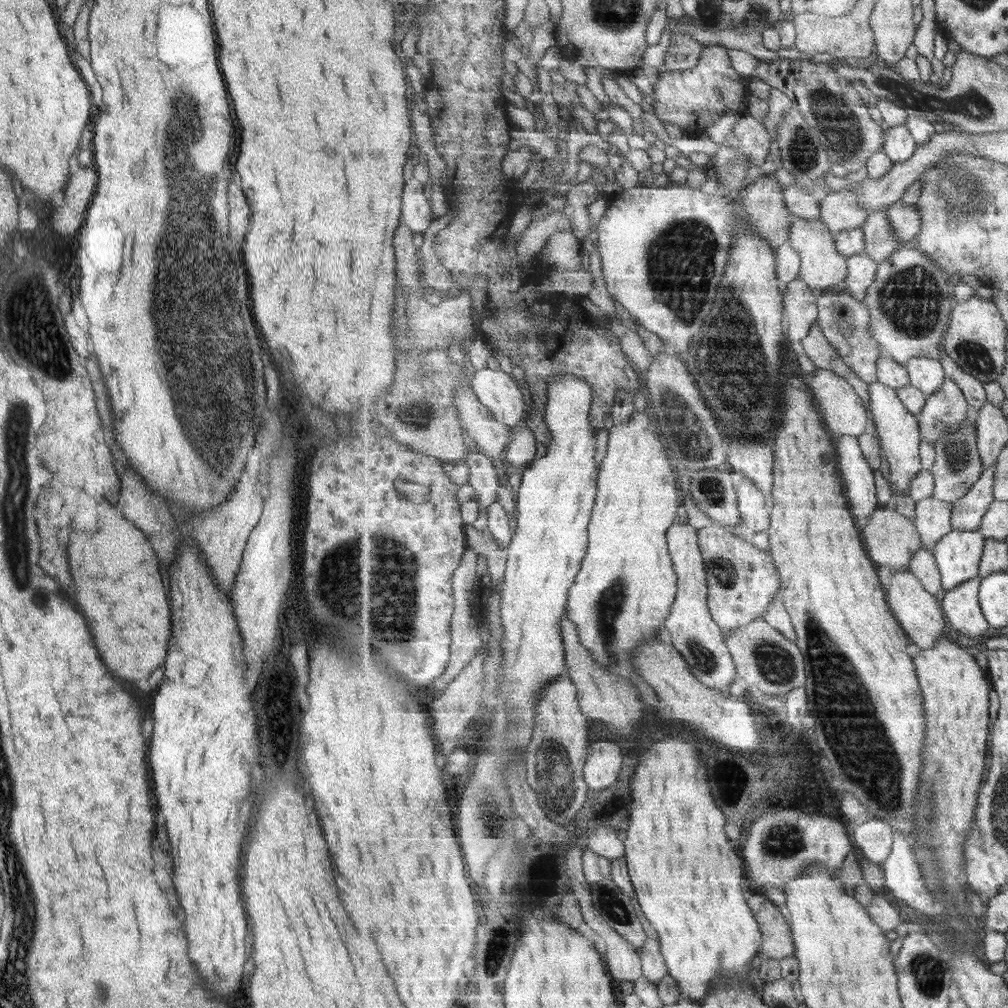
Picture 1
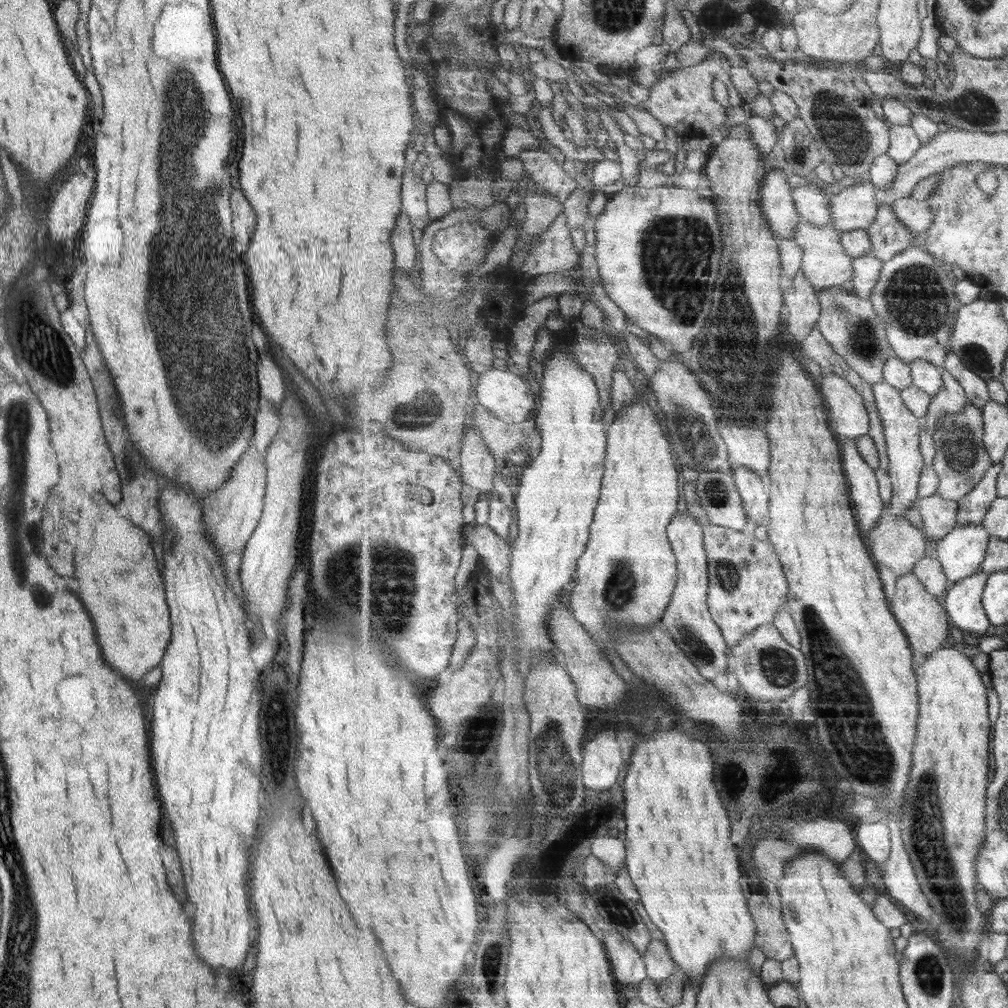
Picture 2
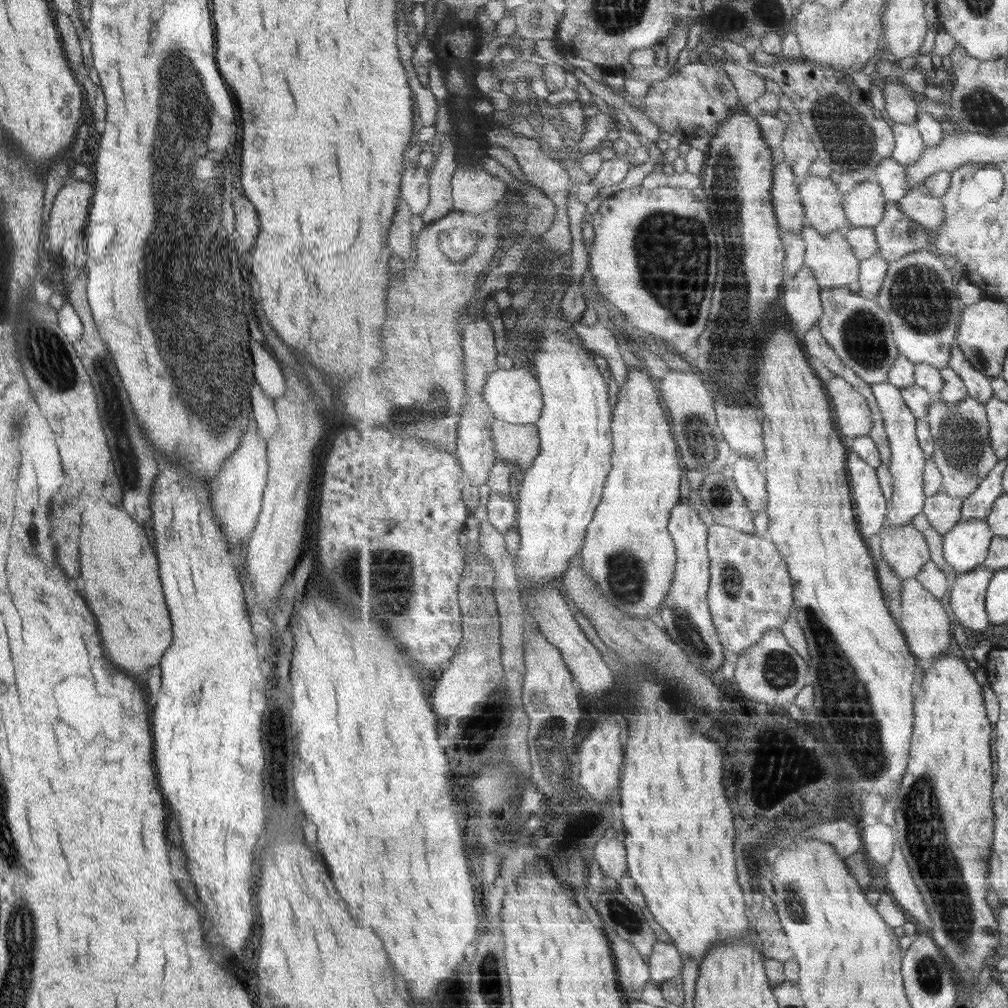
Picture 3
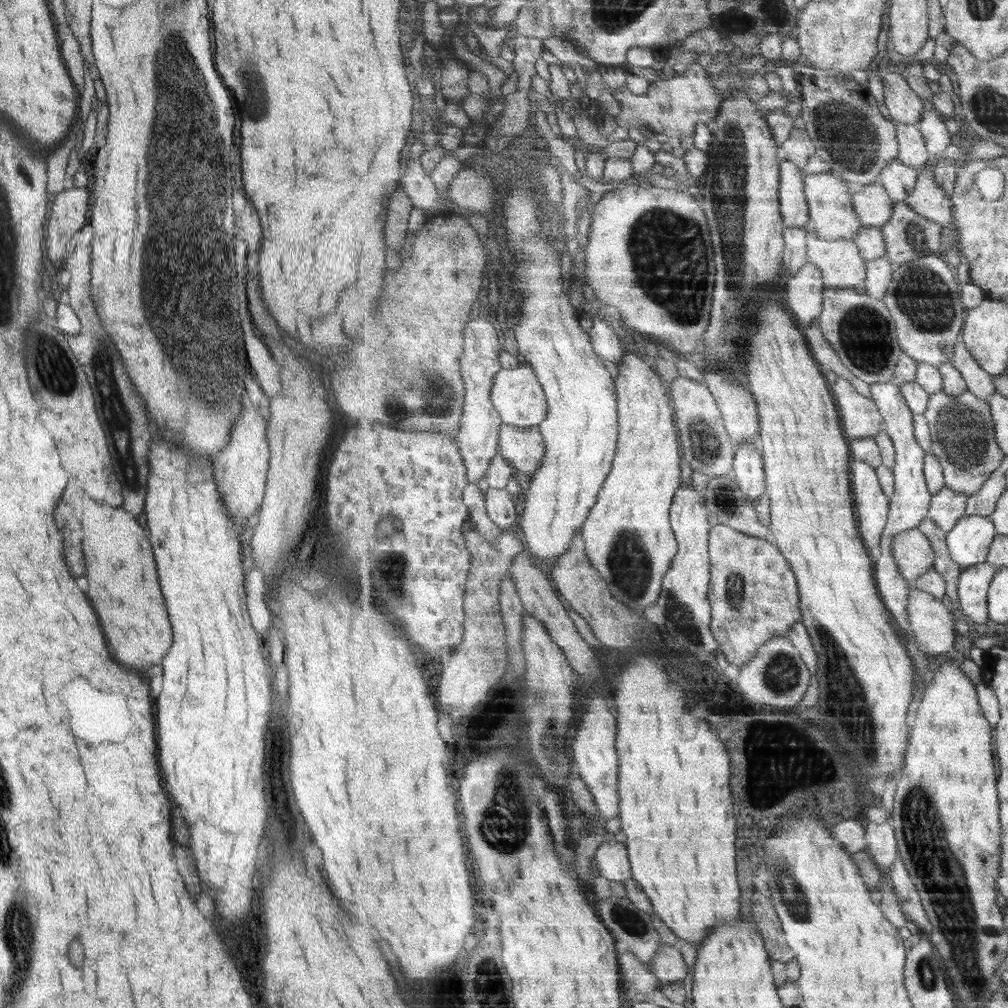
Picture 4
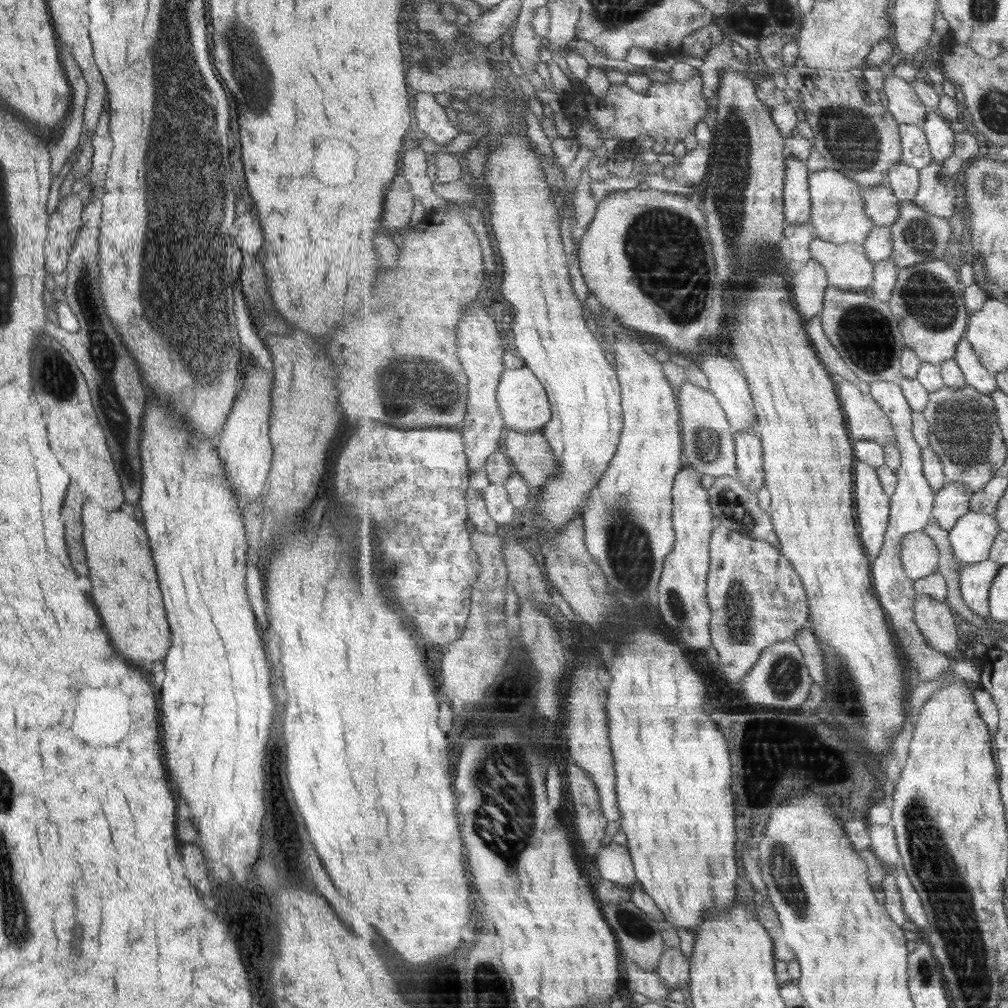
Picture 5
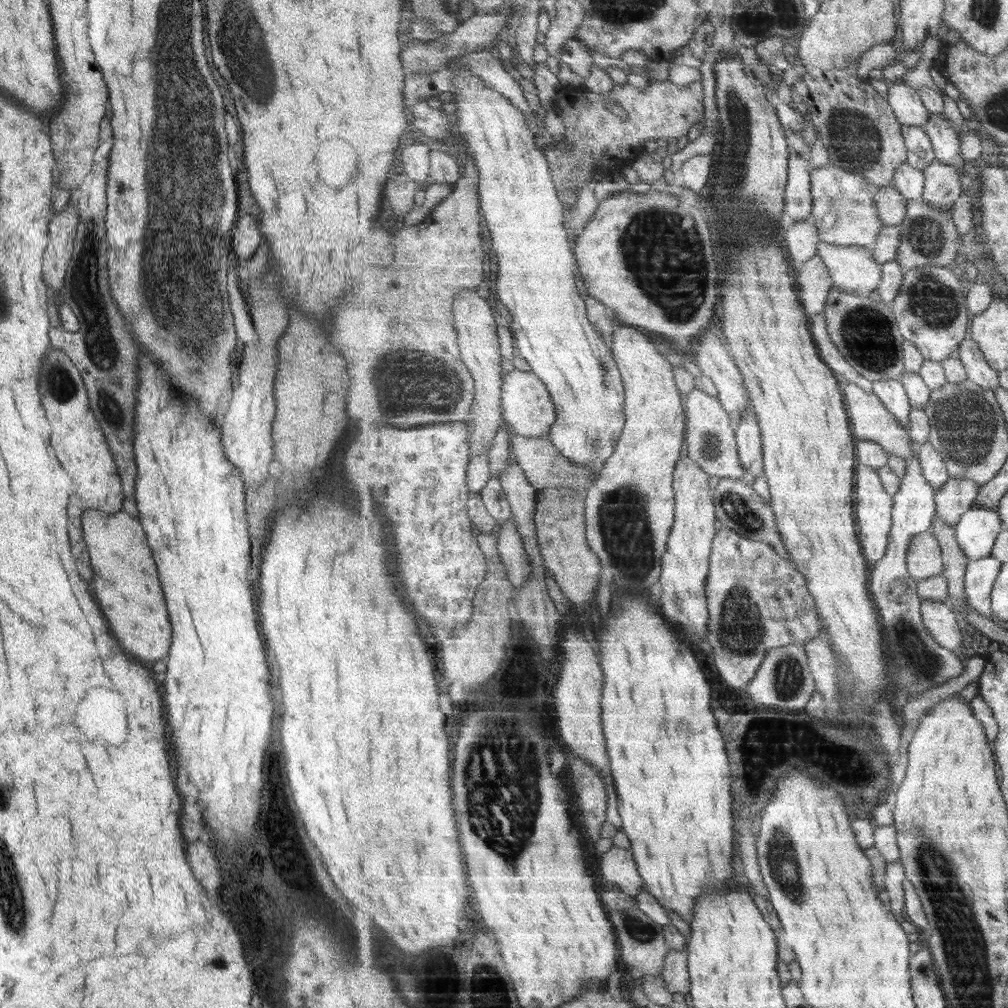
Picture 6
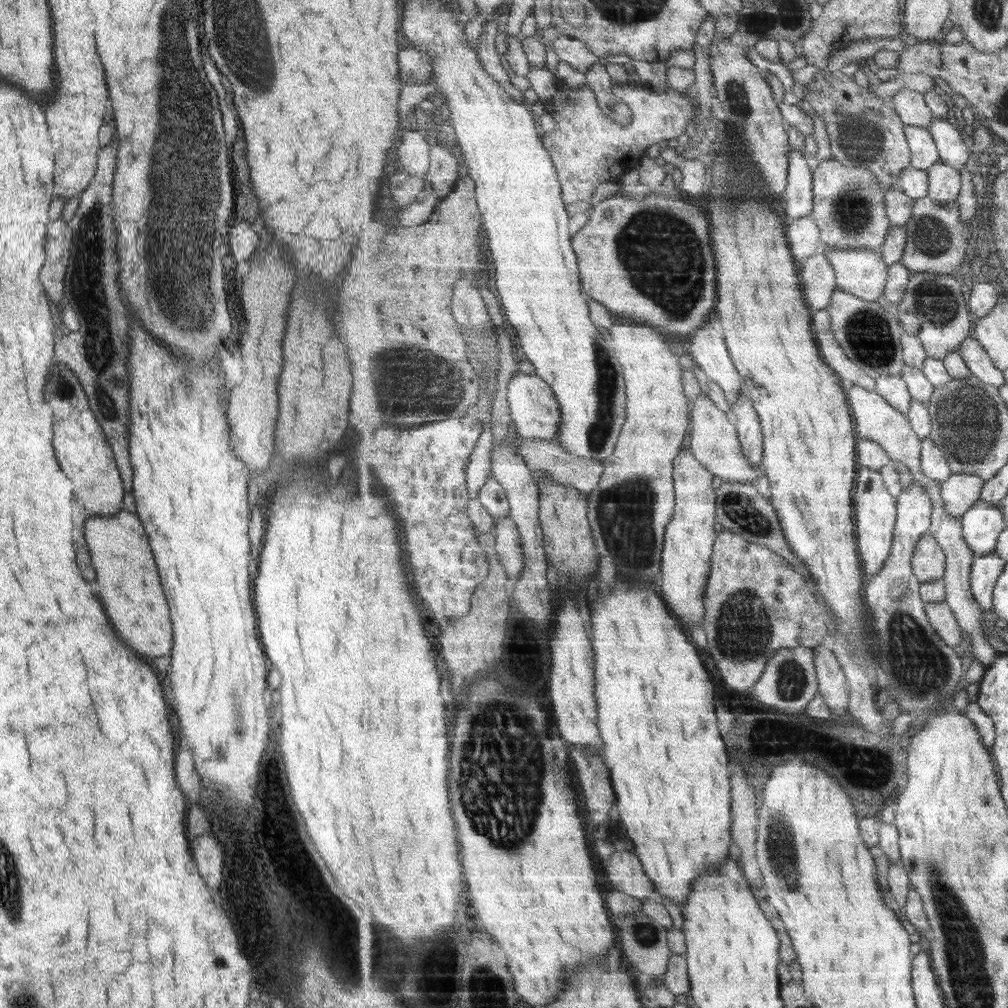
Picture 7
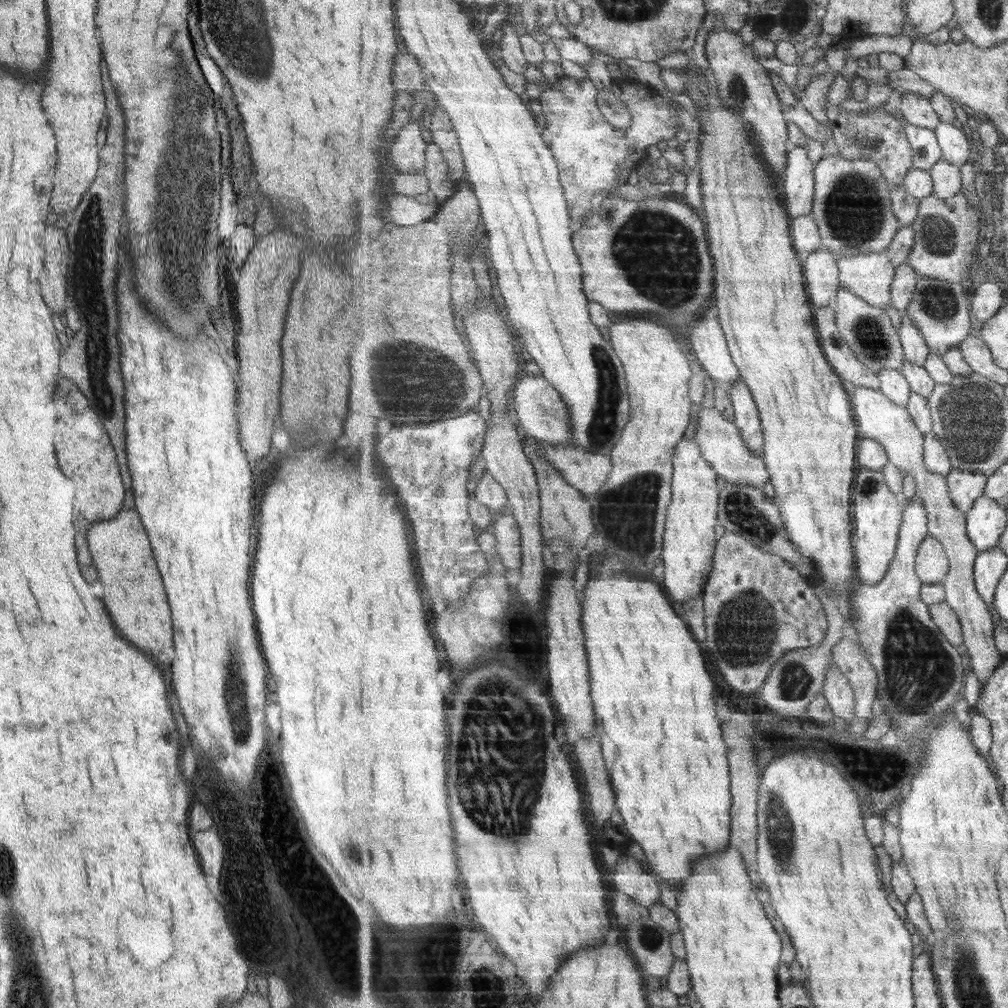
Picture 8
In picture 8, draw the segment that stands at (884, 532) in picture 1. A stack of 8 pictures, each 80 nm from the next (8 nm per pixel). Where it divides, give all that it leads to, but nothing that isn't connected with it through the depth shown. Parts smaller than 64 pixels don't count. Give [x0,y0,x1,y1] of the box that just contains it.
[916,536,950,584]

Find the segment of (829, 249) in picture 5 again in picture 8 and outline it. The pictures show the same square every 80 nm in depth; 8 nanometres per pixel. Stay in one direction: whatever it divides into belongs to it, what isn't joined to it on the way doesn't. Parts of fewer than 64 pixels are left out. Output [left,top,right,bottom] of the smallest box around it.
[838,253,896,311]

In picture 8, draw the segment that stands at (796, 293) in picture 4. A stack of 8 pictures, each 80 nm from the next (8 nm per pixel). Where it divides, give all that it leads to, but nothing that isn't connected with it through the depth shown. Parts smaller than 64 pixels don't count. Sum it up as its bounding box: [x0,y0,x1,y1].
[804,247,842,308]

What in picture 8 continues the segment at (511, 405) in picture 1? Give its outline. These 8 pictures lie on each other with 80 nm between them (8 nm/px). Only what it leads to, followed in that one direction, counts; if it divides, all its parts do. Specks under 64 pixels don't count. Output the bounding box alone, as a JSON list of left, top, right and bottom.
[511,375,574,444]

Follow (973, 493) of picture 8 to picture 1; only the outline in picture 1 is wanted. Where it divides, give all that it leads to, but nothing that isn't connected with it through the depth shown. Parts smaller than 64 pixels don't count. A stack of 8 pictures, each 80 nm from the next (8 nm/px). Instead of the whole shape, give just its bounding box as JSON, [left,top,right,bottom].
[915,497,954,550]

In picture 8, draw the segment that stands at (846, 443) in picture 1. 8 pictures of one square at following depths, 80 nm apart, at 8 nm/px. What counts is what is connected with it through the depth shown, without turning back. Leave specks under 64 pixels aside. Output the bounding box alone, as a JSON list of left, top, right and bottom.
[854,467,905,585]

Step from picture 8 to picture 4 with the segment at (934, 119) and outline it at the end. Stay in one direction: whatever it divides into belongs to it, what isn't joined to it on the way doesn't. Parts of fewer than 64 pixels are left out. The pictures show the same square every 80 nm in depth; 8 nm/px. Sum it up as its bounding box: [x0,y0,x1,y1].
[882,73,925,126]

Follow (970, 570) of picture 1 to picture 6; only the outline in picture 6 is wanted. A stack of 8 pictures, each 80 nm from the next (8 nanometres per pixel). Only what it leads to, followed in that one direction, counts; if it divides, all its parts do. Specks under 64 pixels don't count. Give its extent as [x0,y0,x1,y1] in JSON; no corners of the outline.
[954,507,1005,561]

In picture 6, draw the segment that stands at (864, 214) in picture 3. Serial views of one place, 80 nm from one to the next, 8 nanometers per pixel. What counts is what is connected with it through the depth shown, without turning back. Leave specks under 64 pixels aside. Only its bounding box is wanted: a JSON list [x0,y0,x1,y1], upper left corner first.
[875,186,908,226]

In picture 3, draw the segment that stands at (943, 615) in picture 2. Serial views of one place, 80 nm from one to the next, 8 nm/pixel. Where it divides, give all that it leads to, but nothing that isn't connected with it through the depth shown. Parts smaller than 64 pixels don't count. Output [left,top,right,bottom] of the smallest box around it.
[901,578,953,669]

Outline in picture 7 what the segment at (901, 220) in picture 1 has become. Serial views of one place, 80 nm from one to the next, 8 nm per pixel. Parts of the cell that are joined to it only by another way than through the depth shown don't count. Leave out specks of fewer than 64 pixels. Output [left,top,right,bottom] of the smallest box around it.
[928,162,961,203]

